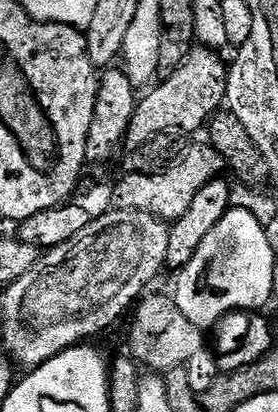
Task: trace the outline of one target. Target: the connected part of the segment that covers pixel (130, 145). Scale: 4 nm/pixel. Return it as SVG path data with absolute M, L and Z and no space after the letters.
M195 46L190 49L188 58L177 65L174 72L165 77L162 85L151 87L138 101L132 114L132 122L126 131L124 141L127 149L133 150L144 146L148 138L178 132L198 132L209 125L212 117L223 107L226 98L227 61L222 61L217 51L212 48Z

